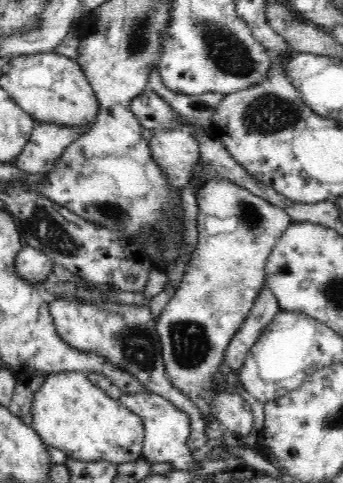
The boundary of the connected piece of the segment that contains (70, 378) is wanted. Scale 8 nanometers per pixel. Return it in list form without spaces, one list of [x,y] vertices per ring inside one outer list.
[[[81,371],[50,373],[35,394],[31,415],[32,425],[44,444],[63,450],[68,458],[84,462],[108,461],[120,465],[136,462],[142,457],[145,428],[141,418],[119,400],[110,398],[100,387],[94,386]]]

